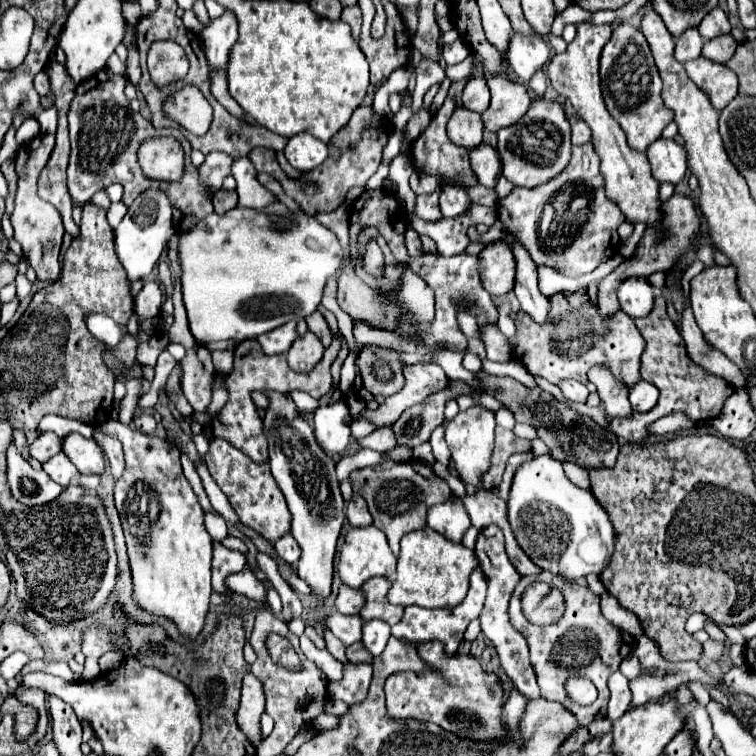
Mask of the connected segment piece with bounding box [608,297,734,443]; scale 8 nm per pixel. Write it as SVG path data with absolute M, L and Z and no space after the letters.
M656 297L654 301L654 309L650 311L648 317L642 319L634 319L636 329L642 333L644 341L646 341L646 349L642 353L642 367L640 367L640 375L642 379L646 379L648 383L656 385L660 391L660 399L656 403L654 409L650 409L644 415L638 415L633 412L629 419L612 419L608 427L612 433L628 439L630 443L644 443L650 437L648 427L660 419L666 417L670 413L684 413L688 415L692 421L704 421L704 419L714 419L718 417L724 401L732 395L734 387L724 381L722 377L714 377L704 373L704 369L700 369L686 353L684 341L676 329L676 325L672 323L672 319L668 317L668 309L666 309L666 301L664 297Z

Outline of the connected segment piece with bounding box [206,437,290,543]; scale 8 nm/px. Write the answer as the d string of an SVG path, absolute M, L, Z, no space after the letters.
M212 437L208 453L206 453L206 465L208 465L212 479L218 483L222 493L228 497L232 509L236 511L238 519L246 527L258 531L270 543L290 533L290 511L286 509L286 501L270 473L268 463L258 465L250 457L246 457L242 451L234 449L228 441Z

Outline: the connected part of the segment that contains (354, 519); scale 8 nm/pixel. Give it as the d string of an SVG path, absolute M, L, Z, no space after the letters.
M352 495L346 515L348 515L348 521L350 521L352 527L368 527L372 523L372 517L370 517L370 511L366 507L366 501L360 495Z

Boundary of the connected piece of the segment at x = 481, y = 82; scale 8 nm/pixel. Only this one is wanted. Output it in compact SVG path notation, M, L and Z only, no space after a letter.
M470 79L464 87L462 103L470 111L484 113L484 109L490 103L490 91L488 91L488 85L486 85L486 79Z

